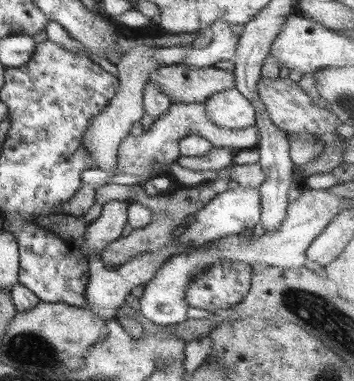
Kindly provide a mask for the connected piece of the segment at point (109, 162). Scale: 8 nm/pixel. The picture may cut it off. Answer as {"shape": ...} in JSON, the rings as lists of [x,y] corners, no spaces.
{"shape":[[[139,45],[123,54],[120,61],[115,64],[118,68],[117,78],[120,80],[118,91],[110,99],[110,103],[106,105],[106,108],[89,121],[89,126],[81,139],[82,149],[95,163],[95,169],[113,172],[113,169],[117,166],[117,153],[120,142],[130,135],[130,130],[134,124],[140,122],[144,116],[143,90],[145,83],[148,82],[150,73],[162,66],[152,58],[154,49],[158,49],[158,47],[162,46]]]}

